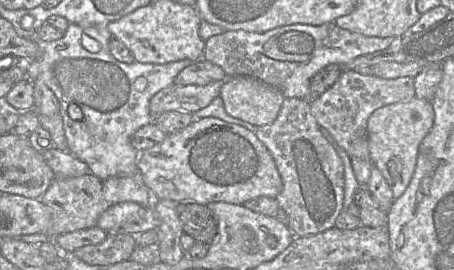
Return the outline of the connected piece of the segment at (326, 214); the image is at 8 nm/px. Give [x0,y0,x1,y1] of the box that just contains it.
[254,98,344,236]

